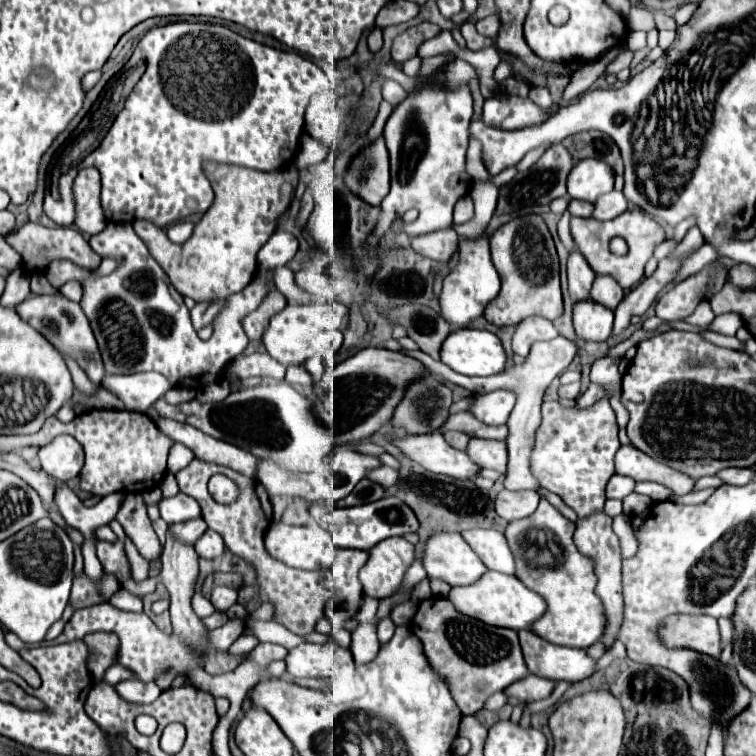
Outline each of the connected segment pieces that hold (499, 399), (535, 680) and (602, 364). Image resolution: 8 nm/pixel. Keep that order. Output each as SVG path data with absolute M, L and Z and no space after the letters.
M492 390L488 394L474 396L472 406L468 408L472 416L488 426L502 426L508 422L508 416L514 406L514 394L506 390Z
M530 674L530 676L514 682L512 686L508 686L504 690L504 694L508 698L516 698L520 702L536 702L536 700L548 698L552 694L552 690L554 690L554 682Z
M600 358L598 362L594 362L591 367L591 382L608 386L620 381L622 375L618 370L618 360L610 360L610 358Z

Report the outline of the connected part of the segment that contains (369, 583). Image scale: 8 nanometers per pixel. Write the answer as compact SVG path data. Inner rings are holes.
M388 538L368 554L368 562L360 568L362 592L372 598L388 598L398 590L404 572L414 562L414 546L406 538Z

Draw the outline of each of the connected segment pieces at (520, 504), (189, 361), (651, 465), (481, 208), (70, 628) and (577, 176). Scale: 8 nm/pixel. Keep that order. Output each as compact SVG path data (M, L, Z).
M500 490L494 502L496 514L508 522L530 516L536 510L536 506L538 506L538 494L532 490L522 490L522 492Z
M108 222L106 230L102 230L100 234L90 238L90 246L96 254L100 254L102 258L116 258L118 268L102 278L92 278L88 270L80 270L78 266L60 260L60 262L52 262L46 270L46 278L54 288L60 288L64 282L68 280L78 280L82 282L100 282L104 288L88 288L82 296L82 310L90 320L92 332L96 336L96 342L100 346L102 352L102 360L106 366L106 374L134 374L134 372L160 372L164 374L170 382L174 384L186 384L190 388L202 388L208 386L212 382L216 382L222 376L222 370L226 364L230 364L236 356L240 356L246 346L248 346L248 336L242 330L242 318L246 314L250 314L252 310L258 308L258 304L262 302L262 298L268 294L270 286L266 286L266 282L262 278L254 278L246 290L232 294L226 298L226 306L220 308L220 312L216 314L216 318L212 320L212 328L214 334L210 340L202 342L196 334L196 330L192 330L192 322L190 322L190 312L182 302L176 302L172 298L172 286L168 282L168 276L164 274L164 270L154 264L154 260L150 260L150 252L144 246L144 242L138 238L138 234L134 232L134 228L130 224L116 224L116 222Z
M620 446L616 452L616 474L630 476L636 482L658 482L674 490L676 496L684 496L692 492L694 480L686 474L680 474L678 470L672 470L670 466L664 466L656 460L652 460L648 454L634 446Z
M476 182L469 193L474 202L474 220L458 226L454 224L454 230L458 236L474 238L486 228L490 222L498 202L498 188L492 182Z
M110 602L96 604L92 608L76 610L72 614L72 618L68 620L68 624L64 626L64 634L60 634L56 640L52 640L52 644L82 640L88 632L98 632L98 630L106 630L106 632L118 634L118 638L120 638L118 662L122 666L130 668L144 682L154 682L156 676L166 672L166 670L172 670L176 674L184 674L188 668L200 666L196 662L196 652L186 642L180 642L180 638L176 638L174 634L170 634L170 636L162 634L144 612L142 614L124 612L124 610L118 610L118 608L110 606Z
M586 158L572 166L572 174L568 174L566 186L570 198L596 202L598 196L612 190L614 174L606 162L600 162L596 158Z

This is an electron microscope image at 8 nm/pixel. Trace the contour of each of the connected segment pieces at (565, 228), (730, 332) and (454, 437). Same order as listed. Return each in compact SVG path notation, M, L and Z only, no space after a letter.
M566 209L558 223L557 229L559 238L568 249L569 253L572 252L574 248L574 241L570 231L571 217L572 215L569 213L568 209Z
M722 314L722 316L716 316L716 318L712 320L710 330L712 330L712 332L718 332L718 334L724 334L724 336L734 336L740 326L742 326L742 318L740 318L740 316Z
M448 432L448 434L444 434L444 440L456 450L466 450L470 438L466 434L460 434L460 432Z

